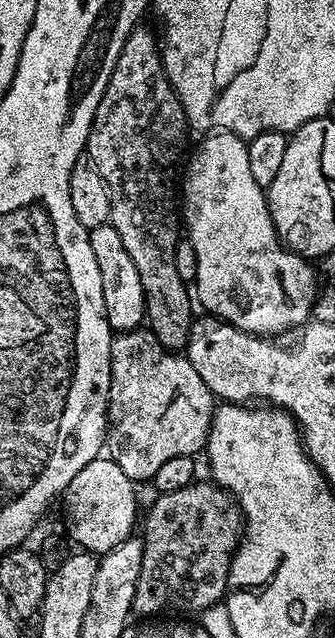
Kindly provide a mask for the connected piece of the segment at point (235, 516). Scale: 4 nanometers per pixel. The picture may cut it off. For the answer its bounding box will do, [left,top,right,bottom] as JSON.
[133,481,244,617]

